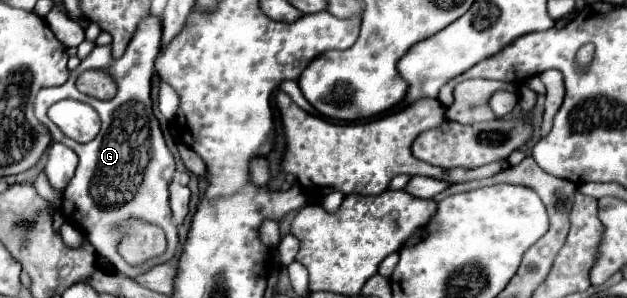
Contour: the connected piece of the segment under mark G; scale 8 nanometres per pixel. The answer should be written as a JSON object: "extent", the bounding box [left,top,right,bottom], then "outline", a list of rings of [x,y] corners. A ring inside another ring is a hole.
{"extent":[34,16,178,278],"outline":[[[154,16],[144,18],[122,58],[114,60],[110,56],[110,46],[96,46],[90,52],[90,56],[82,60],[80,66],[70,74],[70,80],[66,84],[58,88],[42,88],[34,100],[34,114],[44,126],[48,126],[54,142],[62,142],[70,146],[80,158],[76,174],[62,194],[64,200],[60,212],[64,214],[64,220],[74,228],[78,228],[90,240],[96,252],[106,256],[118,272],[130,278],[144,274],[156,264],[174,260],[178,248],[178,228],[170,210],[170,192],[168,192],[168,186],[174,180],[176,166],[174,166],[174,156],[170,154],[164,142],[158,120],[152,114],[152,102],[150,102],[150,82],[154,76],[154,60],[160,52],[160,36],[162,36],[160,20]],[[86,70],[110,72],[110,76],[118,86],[116,96],[112,100],[102,102],[78,92],[76,78]],[[64,98],[74,98],[90,104],[102,118],[100,134],[92,142],[78,144],[76,140],[64,136],[62,130],[50,122],[46,114],[48,108]],[[126,220],[142,220],[148,224],[162,226],[168,238],[168,250],[158,258],[144,262],[142,266],[126,264],[118,254],[118,244],[124,238],[124,230],[120,228],[120,224]]]}

